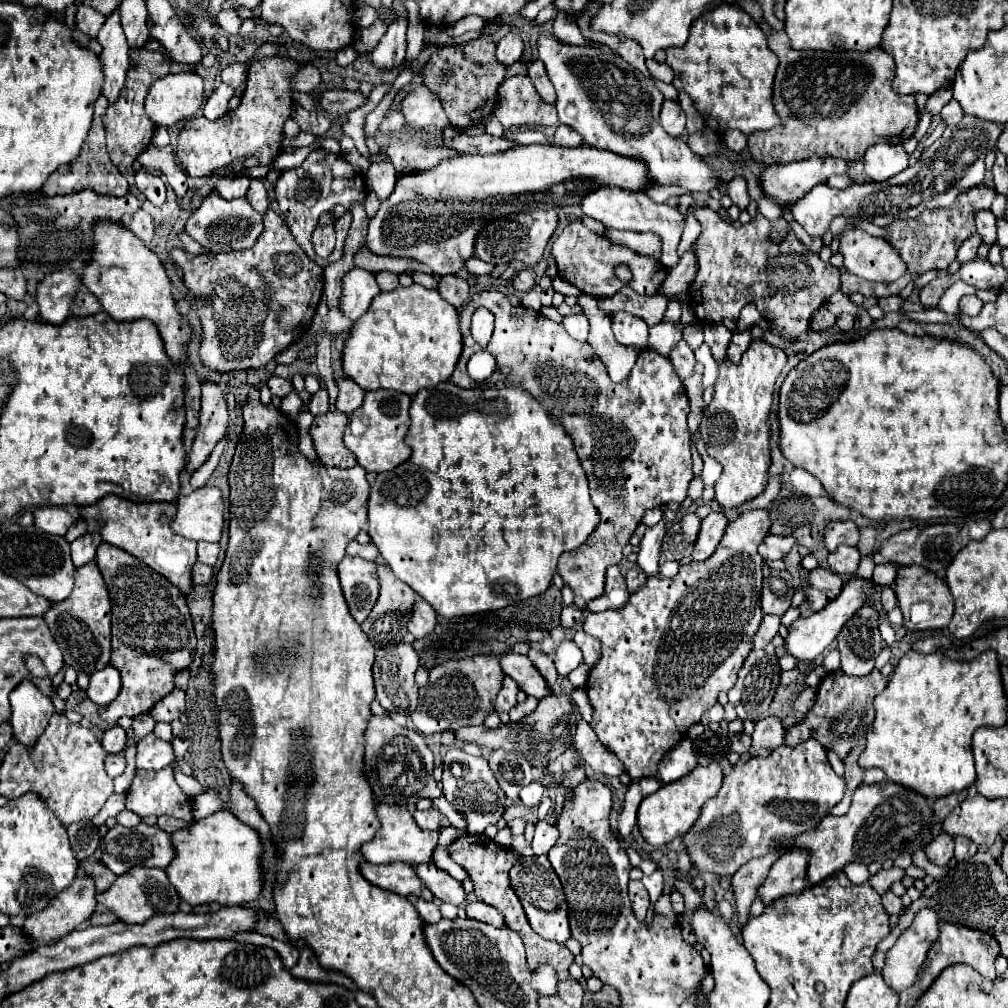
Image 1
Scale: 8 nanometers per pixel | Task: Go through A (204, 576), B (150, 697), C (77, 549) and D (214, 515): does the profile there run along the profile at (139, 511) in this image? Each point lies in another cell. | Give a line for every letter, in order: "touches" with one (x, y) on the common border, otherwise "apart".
A: touches (190, 573)
B: touches (146, 565)
C: touches (97, 534)
D: touches (177, 533)

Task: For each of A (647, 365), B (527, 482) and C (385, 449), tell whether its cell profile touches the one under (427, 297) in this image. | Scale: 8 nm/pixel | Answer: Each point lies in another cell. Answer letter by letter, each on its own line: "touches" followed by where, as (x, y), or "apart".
A: touches (462, 344)
B: touches (430, 387)
C: touches (390, 389)

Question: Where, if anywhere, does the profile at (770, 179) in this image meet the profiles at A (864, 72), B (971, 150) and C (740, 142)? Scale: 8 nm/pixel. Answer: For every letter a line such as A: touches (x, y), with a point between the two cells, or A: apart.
A: touches (807, 159)
B: touches (807, 193)
C: apart

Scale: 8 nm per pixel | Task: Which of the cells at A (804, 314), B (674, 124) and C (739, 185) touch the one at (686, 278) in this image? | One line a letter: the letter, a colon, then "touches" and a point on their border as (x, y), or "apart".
A: touches (697, 266)
B: apart
C: apart

